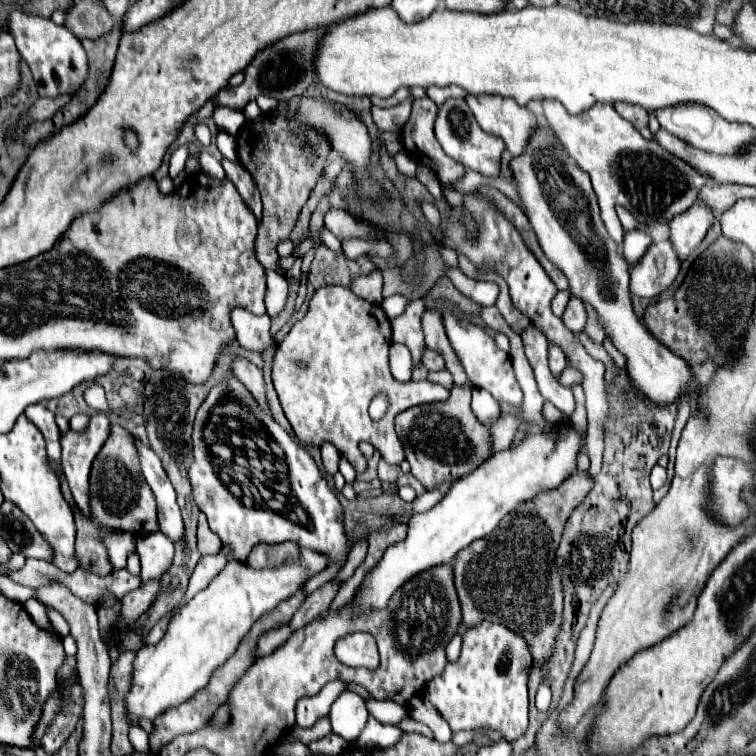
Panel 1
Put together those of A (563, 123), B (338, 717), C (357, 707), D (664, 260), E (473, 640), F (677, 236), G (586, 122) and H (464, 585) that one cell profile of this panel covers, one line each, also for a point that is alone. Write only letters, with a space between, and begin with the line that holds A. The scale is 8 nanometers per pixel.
A G
B C
D
E
F
H

